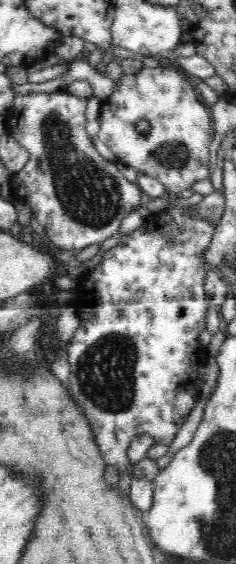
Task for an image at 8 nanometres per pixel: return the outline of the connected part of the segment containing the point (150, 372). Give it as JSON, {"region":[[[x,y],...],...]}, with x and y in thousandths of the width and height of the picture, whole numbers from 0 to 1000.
{"region":[[[733,367],[686,372],[695,376],[682,374],[674,376],[678,379],[644,379],[589,406],[576,406],[555,415],[534,415],[513,433],[441,449],[411,475],[364,479],[326,491],[331,505],[309,518],[309,537],[331,550],[339,580],[314,590],[305,605],[267,612],[267,617],[284,622],[297,645],[297,693],[301,700],[326,707],[326,715],[343,718],[360,738],[390,755],[415,796],[432,800],[432,810],[441,810],[441,821],[500,828],[500,842],[525,837],[559,842],[568,821],[551,821],[538,812],[538,800],[568,775],[640,771],[657,787],[716,791],[737,782],[737,775],[754,771],[771,754],[788,750],[797,736],[831,720],[831,707],[839,707],[839,684],[847,683],[847,661],[839,658],[847,658],[847,651],[873,647],[886,633],[877,619],[839,605],[847,590],[873,583],[873,548],[886,539],[864,514],[881,473],[864,470],[860,452],[898,429],[911,401],[890,397],[890,394],[822,387],[822,379],[809,378],[814,369]]]}

